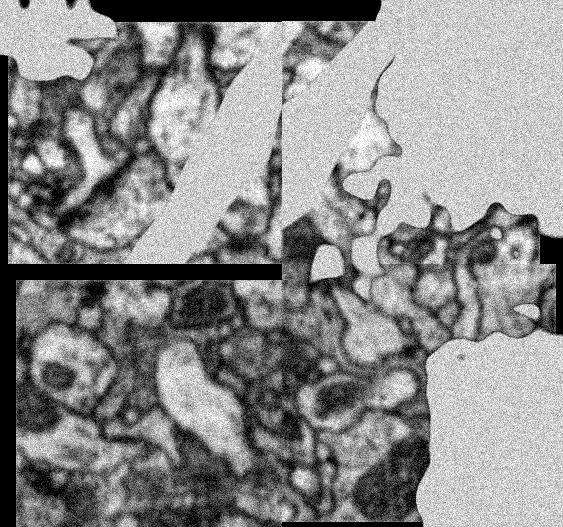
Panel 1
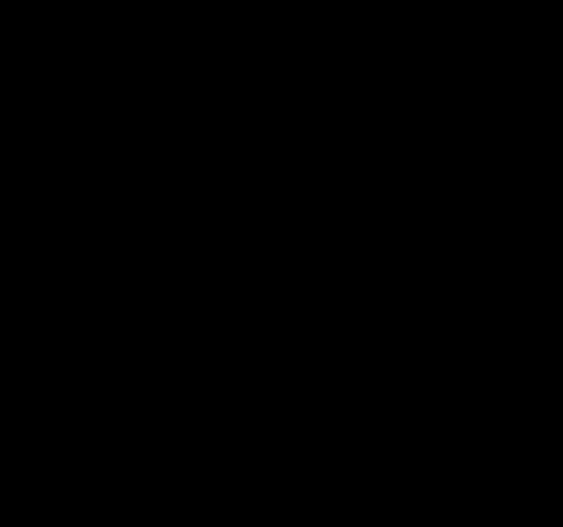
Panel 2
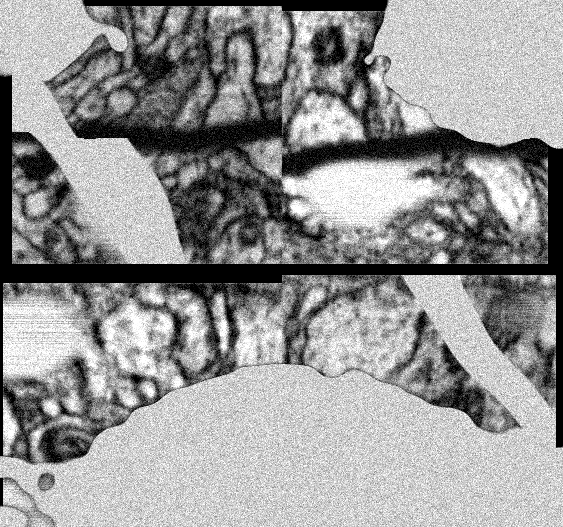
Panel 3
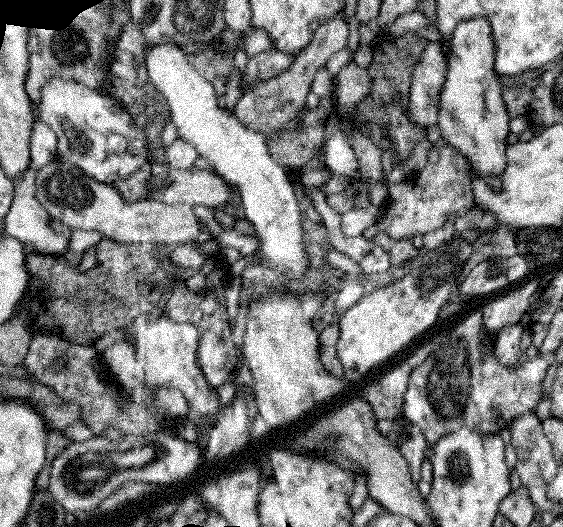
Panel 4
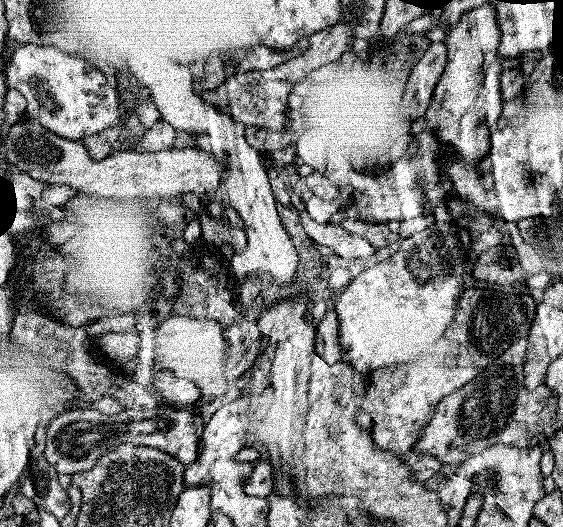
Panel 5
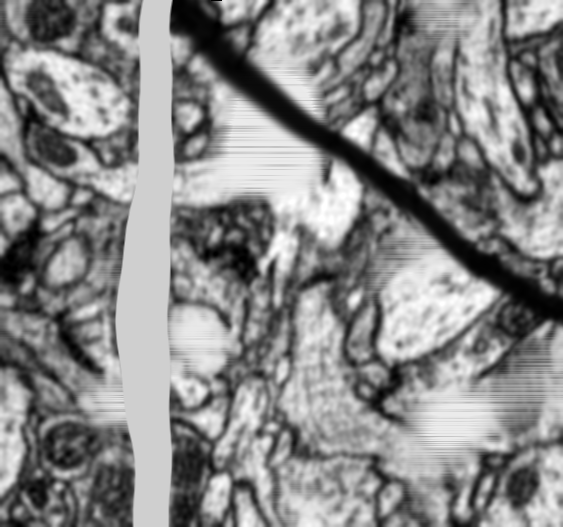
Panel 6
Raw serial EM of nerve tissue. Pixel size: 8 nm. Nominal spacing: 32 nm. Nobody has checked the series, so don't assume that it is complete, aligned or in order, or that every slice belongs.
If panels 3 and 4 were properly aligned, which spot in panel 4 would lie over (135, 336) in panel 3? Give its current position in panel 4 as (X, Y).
(163, 347)

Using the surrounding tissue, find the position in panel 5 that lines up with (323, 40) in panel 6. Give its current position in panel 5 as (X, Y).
(298, 12)

